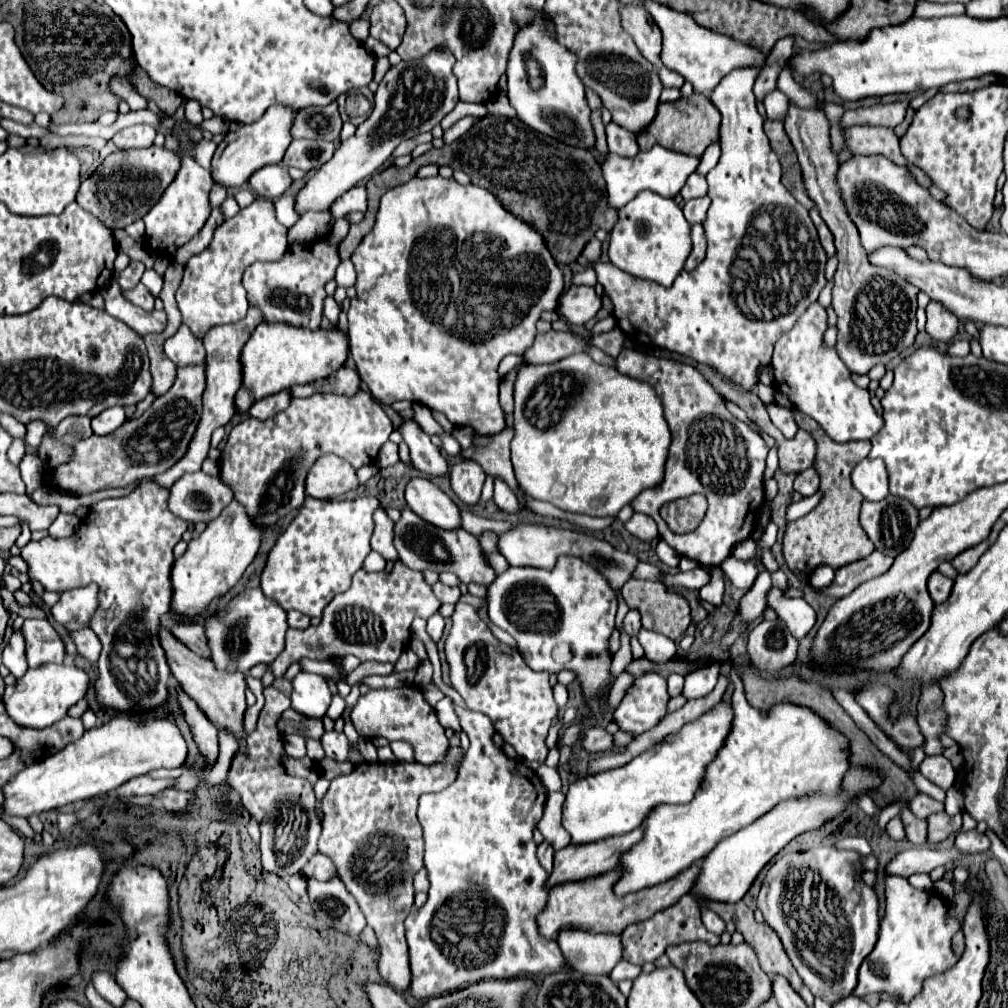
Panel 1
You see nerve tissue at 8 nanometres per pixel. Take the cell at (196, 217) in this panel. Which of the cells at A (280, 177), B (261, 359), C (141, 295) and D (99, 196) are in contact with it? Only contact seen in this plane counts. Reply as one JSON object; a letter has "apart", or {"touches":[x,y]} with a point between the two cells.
{"A":"apart","B":"apart","C":"apart","D":{"touches":[170,183]}}

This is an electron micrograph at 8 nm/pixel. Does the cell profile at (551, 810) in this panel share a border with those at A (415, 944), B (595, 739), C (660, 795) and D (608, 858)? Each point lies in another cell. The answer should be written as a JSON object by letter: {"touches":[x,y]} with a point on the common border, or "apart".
{"A":{"touches":[543,810]},"B":"apart","C":{"touches":[562,822]},"D":{"touches":[562,847]}}

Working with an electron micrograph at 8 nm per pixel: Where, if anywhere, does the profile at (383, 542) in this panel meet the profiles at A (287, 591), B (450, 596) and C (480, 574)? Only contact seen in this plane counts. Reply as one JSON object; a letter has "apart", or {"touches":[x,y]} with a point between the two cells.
{"A":{"touches":[373,528]},"B":"apart","C":{"touches":[393,542]}}

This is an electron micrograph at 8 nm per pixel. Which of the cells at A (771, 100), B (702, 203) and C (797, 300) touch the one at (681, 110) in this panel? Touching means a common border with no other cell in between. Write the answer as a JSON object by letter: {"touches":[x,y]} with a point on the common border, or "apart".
{"A":"apart","B":"apart","C":{"touches":[720,114]}}

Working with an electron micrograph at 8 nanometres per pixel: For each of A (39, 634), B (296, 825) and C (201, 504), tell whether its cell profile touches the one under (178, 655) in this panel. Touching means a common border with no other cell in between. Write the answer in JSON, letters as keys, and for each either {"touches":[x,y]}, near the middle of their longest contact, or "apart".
{"A":"apart","B":{"touches":[244,745]},"C":"apart"}

